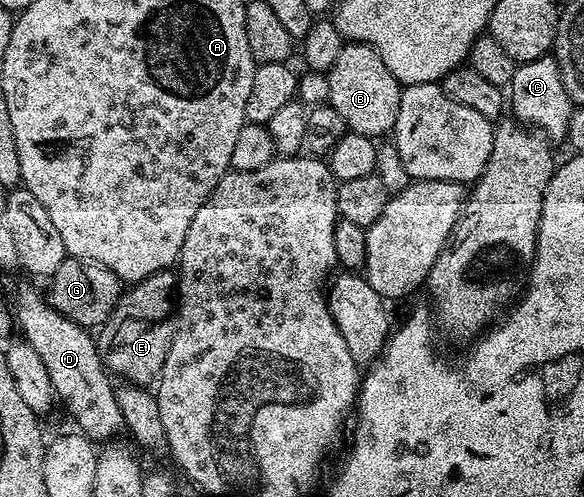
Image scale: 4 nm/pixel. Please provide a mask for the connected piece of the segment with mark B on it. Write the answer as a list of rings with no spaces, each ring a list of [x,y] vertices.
[[[348,42],[342,52],[338,52],[338,60],[334,60],[326,75],[329,82],[327,105],[342,116],[351,133],[380,140],[383,134],[391,135],[395,131],[402,83],[386,64],[382,64],[382,56],[378,56],[373,46],[365,42]]]

